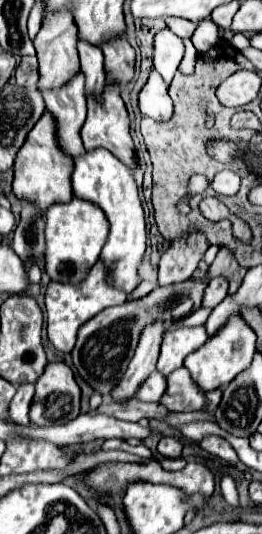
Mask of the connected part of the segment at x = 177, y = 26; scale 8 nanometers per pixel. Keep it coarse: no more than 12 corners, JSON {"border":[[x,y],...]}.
{"border":[[167,17],[165,23],[177,37],[191,37],[193,21]]}

